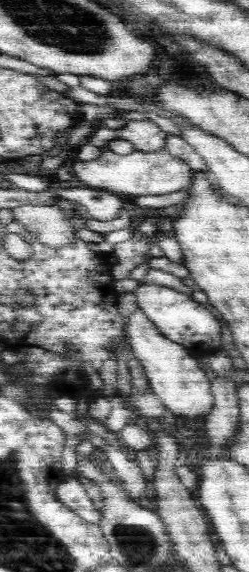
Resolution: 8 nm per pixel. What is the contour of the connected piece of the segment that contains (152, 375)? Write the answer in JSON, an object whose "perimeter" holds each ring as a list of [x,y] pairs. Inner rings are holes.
{"perimeter":[[[133,308],[126,321],[124,328],[126,344],[134,350],[135,358],[142,363],[142,369],[147,375],[146,380],[151,383],[152,390],[168,408],[168,412],[181,420],[186,417],[187,420],[184,422],[190,421],[191,418],[207,416],[214,408],[215,398],[211,392],[211,382],[208,381],[199,359],[191,355],[181,343],[176,343],[163,335],[143,311]]]}

